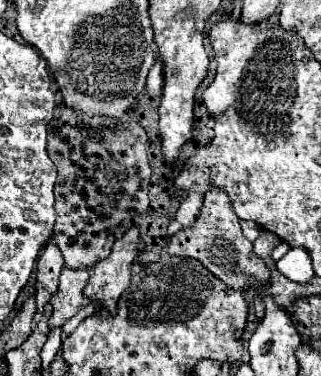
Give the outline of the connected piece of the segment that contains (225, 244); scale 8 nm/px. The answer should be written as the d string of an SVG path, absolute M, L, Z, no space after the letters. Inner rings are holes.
M212 188L204 194L204 204L196 222L190 228L176 232L170 238L166 250L170 256L190 256L200 260L212 274L216 274L230 288L230 292L256 288L264 282L270 282L270 272L264 260L252 252L252 242L244 238L240 220L232 210L228 194L222 188Z

